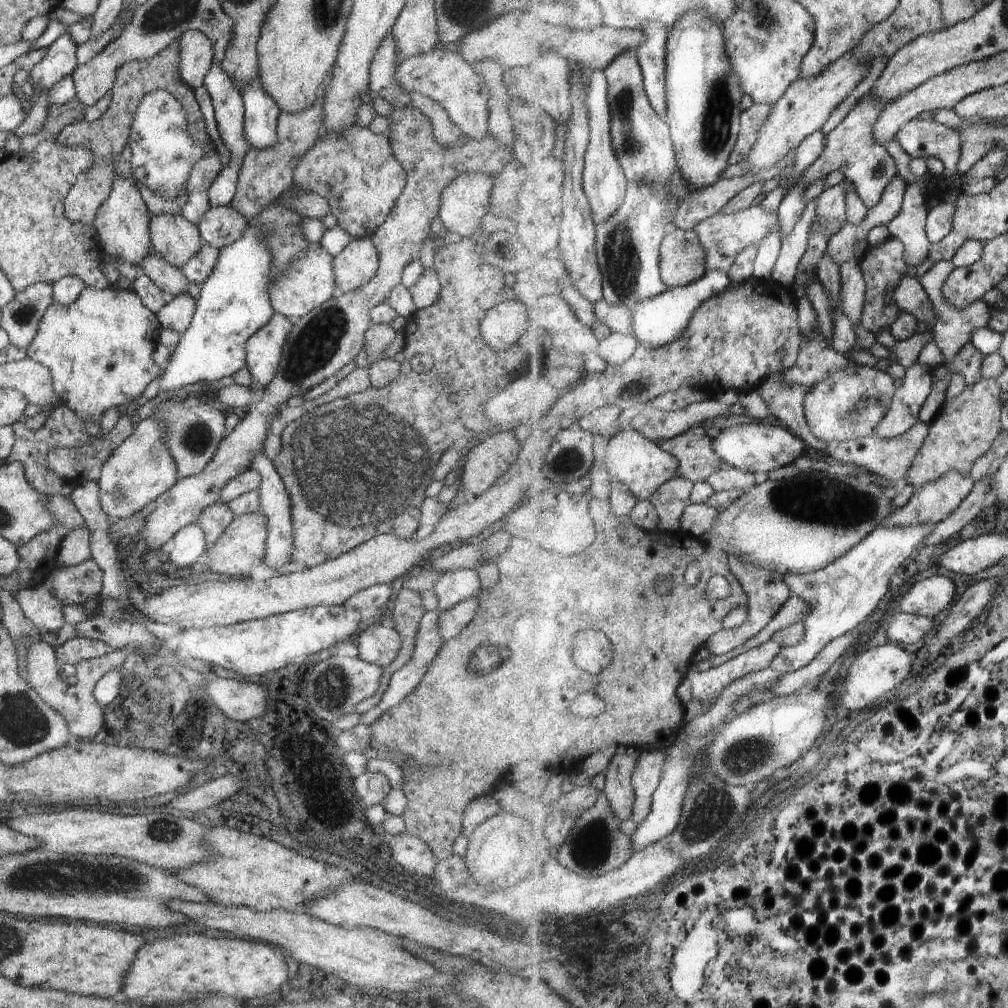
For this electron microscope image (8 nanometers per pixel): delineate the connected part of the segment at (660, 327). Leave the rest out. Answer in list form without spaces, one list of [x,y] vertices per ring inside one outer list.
[[[726,272],[707,273],[698,281],[691,285],[679,286],[678,288],[668,287],[664,294],[657,294],[652,298],[640,300],[634,314],[634,335],[642,344],[652,344],[656,348],[672,344],[676,340],[680,340],[684,336],[684,332],[690,328],[694,314],[698,308],[702,308],[708,300],[712,300],[714,296],[722,296],[726,294],[730,288],[733,288],[732,278]]]

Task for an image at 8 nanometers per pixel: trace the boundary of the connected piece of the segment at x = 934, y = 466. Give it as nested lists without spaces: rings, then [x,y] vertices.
[[[982,379],[976,384],[967,384],[961,396],[948,402],[936,420],[930,424],[930,436],[914,460],[904,480],[912,485],[914,493],[920,492],[926,484],[936,482],[952,470],[960,470],[966,476],[973,476],[974,464],[992,448],[1002,431],[1002,393],[998,379]]]

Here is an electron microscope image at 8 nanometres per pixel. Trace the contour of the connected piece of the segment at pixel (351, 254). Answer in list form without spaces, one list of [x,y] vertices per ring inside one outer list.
[[[353,238],[332,260],[338,294],[348,294],[374,278],[378,270],[378,252],[369,238]]]

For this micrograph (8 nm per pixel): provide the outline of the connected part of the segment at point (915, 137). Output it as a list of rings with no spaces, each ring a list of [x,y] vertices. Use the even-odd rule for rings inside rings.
[[[930,117],[924,120],[916,118],[902,128],[898,134],[900,146],[904,152],[909,154],[914,160],[916,159],[939,159],[946,168],[945,173],[954,175],[958,172],[960,158],[963,157],[963,138],[959,130],[946,126]]]

